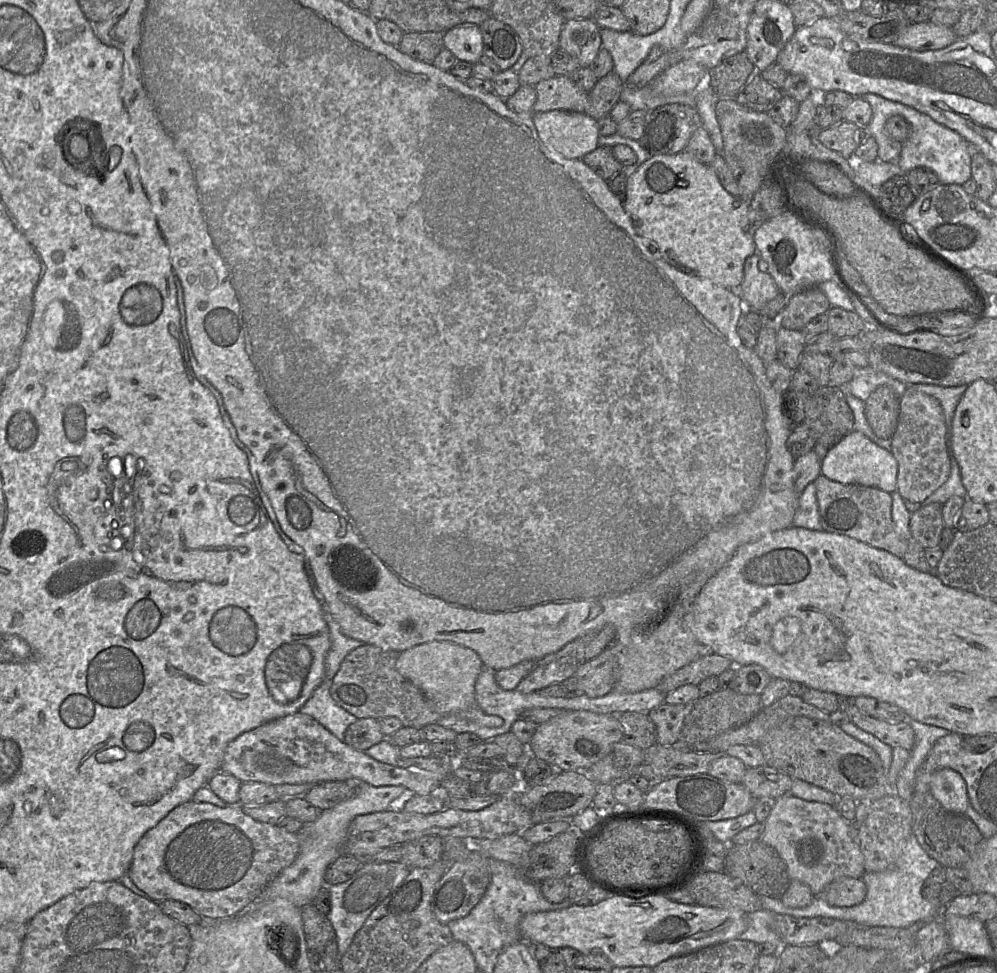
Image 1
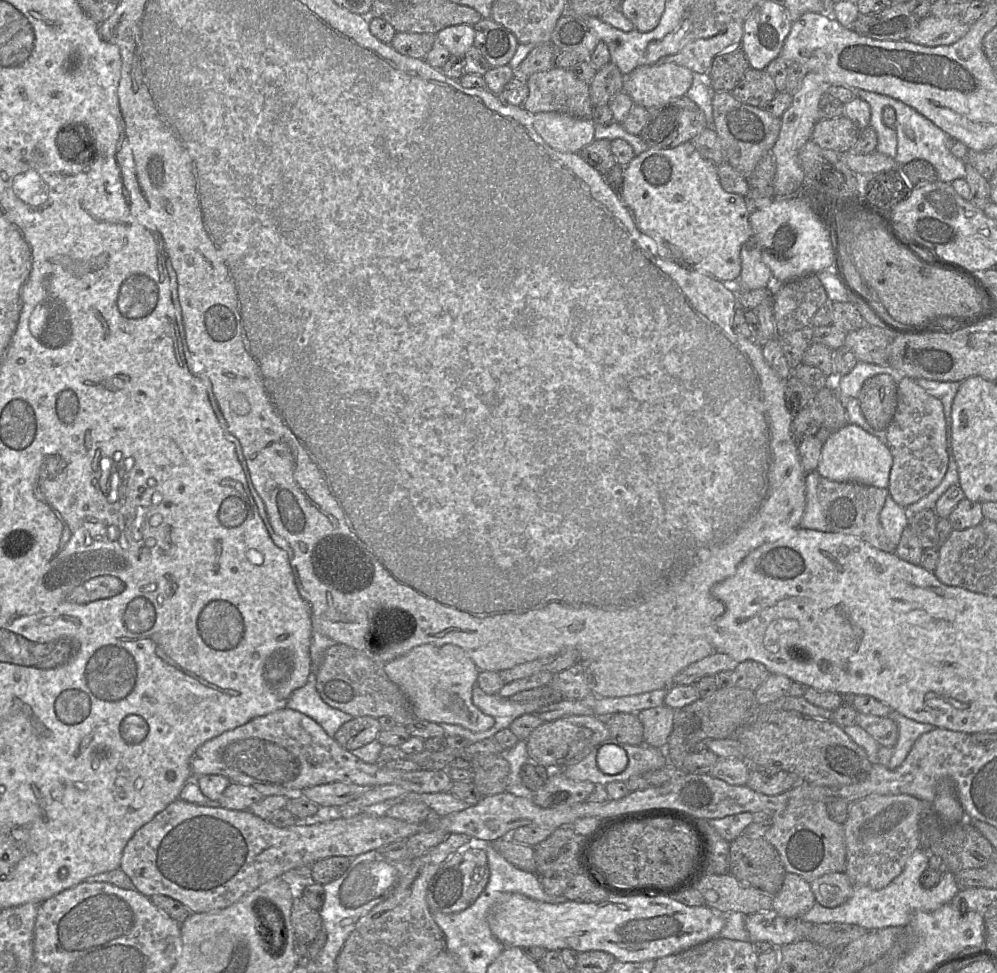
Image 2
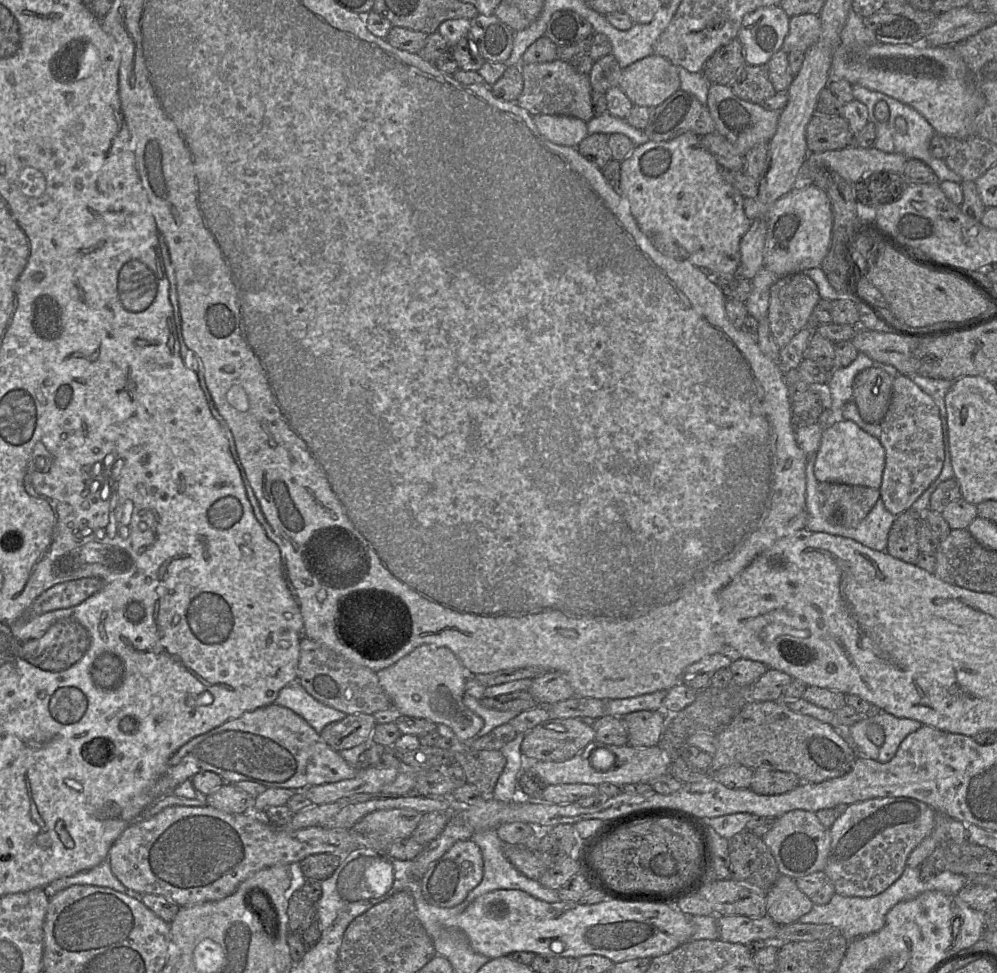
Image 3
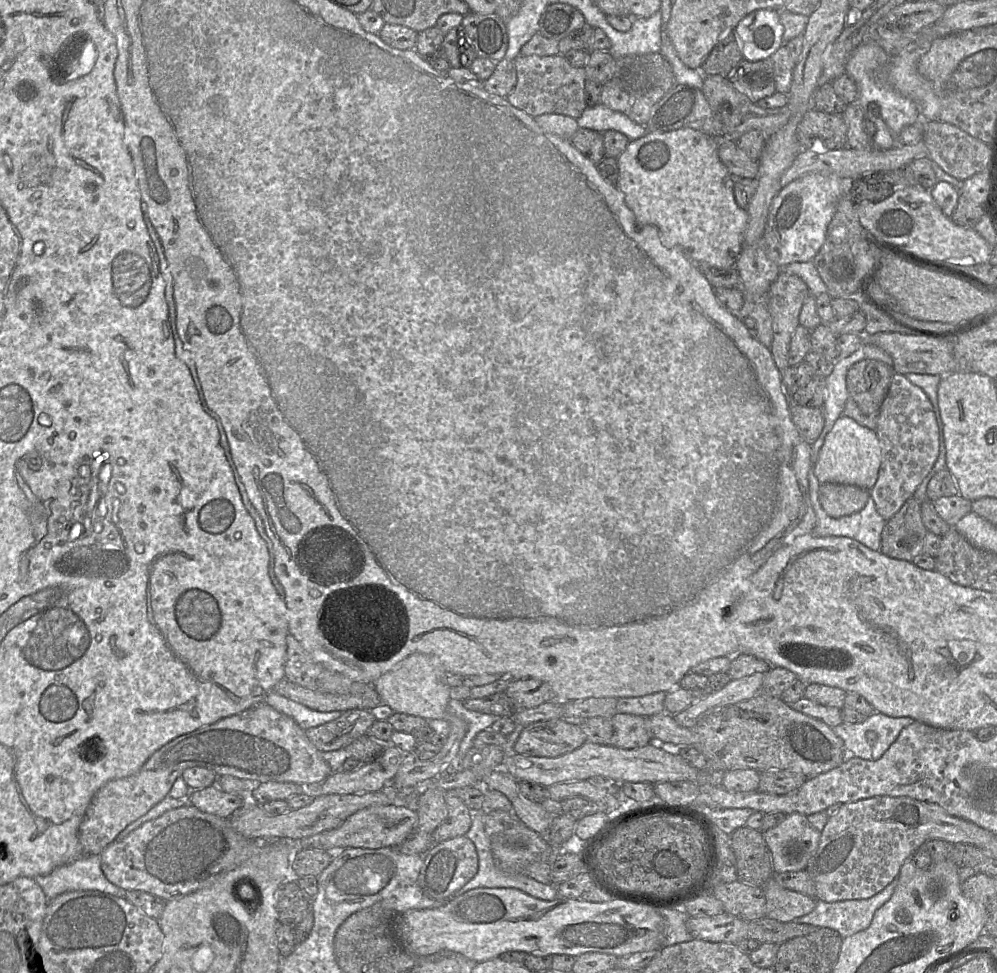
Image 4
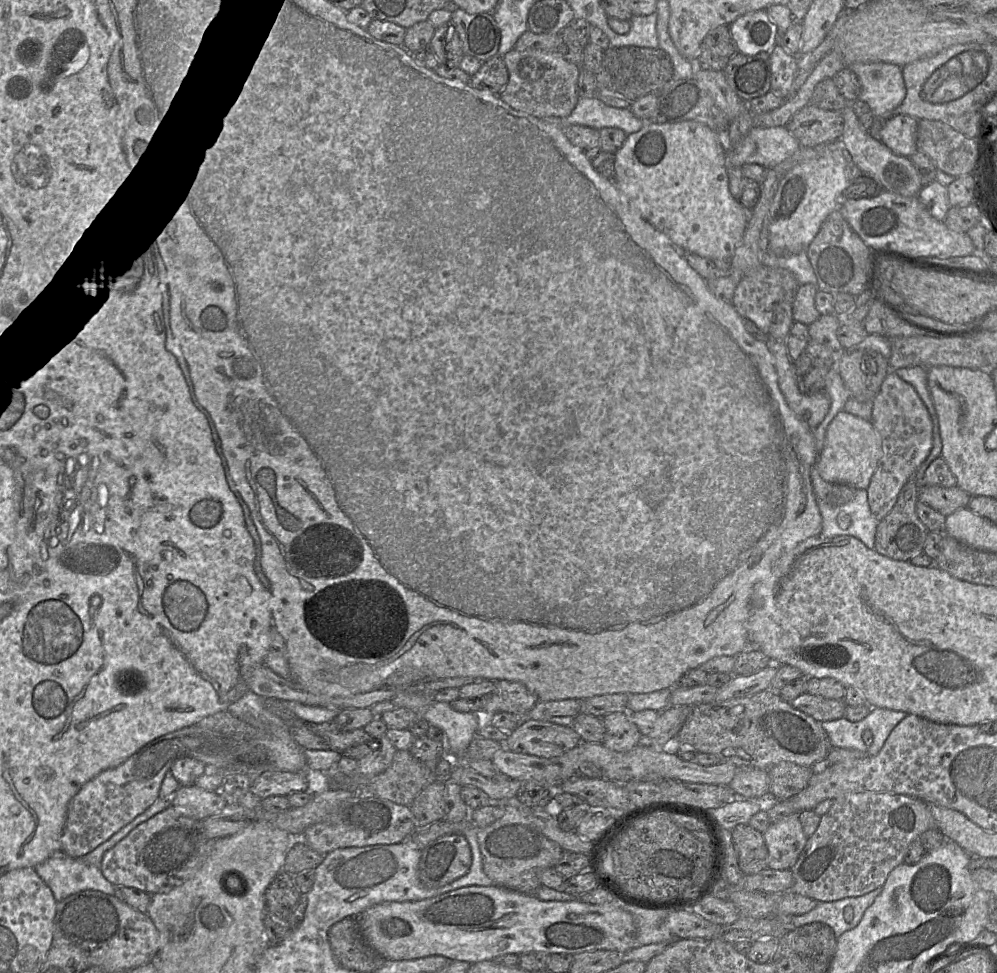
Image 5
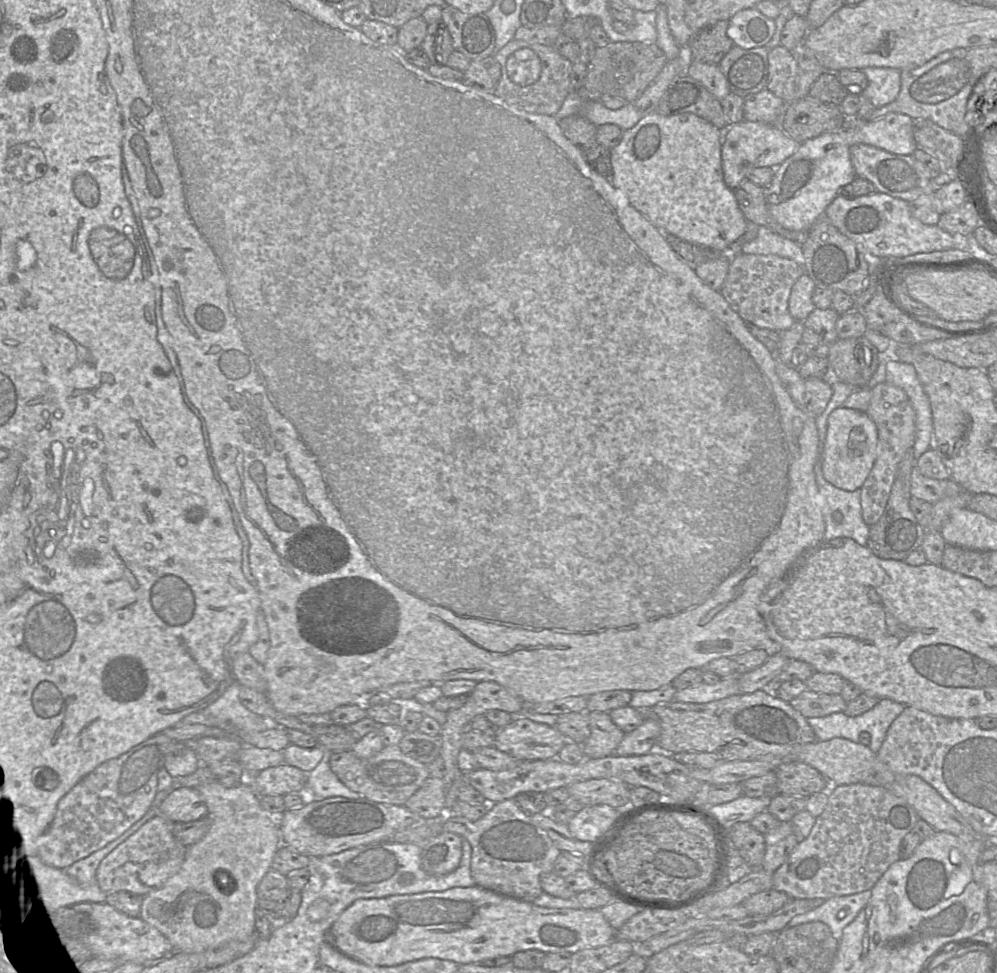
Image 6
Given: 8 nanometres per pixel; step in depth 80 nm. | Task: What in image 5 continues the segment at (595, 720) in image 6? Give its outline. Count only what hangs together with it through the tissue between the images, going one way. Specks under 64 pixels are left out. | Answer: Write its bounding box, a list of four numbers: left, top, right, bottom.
[601,711,643,751]

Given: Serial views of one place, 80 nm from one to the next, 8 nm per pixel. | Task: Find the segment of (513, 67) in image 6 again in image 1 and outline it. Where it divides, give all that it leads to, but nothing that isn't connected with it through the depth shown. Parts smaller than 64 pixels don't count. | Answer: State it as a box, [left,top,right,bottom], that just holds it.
[532,76,589,113]

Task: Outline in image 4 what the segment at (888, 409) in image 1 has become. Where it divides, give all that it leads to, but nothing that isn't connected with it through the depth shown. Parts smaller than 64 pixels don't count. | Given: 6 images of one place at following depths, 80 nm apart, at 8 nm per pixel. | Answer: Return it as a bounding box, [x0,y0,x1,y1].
[846,359,894,415]

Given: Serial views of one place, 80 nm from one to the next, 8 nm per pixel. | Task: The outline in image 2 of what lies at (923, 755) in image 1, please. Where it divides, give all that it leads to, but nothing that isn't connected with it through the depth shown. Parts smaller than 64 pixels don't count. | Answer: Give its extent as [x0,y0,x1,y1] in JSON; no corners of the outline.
[888,711,936,769]

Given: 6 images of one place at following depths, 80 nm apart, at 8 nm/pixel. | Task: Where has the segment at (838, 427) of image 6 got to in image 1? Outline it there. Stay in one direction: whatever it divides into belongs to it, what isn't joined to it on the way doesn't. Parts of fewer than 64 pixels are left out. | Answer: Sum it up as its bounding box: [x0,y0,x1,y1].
[821,429,898,493]

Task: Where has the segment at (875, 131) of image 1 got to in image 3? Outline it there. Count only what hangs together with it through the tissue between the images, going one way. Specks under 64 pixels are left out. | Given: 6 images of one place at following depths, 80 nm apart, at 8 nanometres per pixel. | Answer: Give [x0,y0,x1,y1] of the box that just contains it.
[852,85,963,184]

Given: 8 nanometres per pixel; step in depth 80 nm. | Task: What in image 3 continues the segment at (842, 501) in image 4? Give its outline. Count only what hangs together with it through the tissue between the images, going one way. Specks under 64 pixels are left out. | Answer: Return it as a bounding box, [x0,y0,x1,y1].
[818,482,880,528]

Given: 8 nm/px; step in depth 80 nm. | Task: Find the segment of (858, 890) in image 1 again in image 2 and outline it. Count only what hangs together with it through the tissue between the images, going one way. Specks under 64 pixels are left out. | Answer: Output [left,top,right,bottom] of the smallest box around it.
[810,873,853,908]

